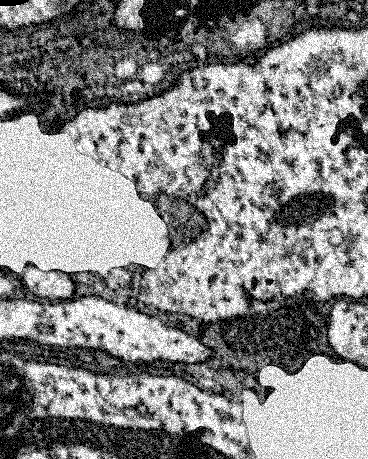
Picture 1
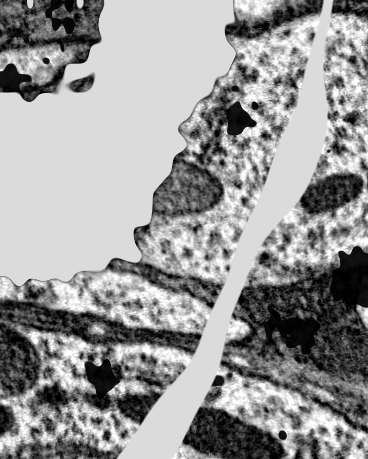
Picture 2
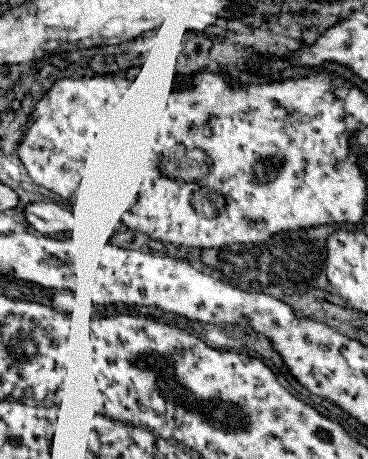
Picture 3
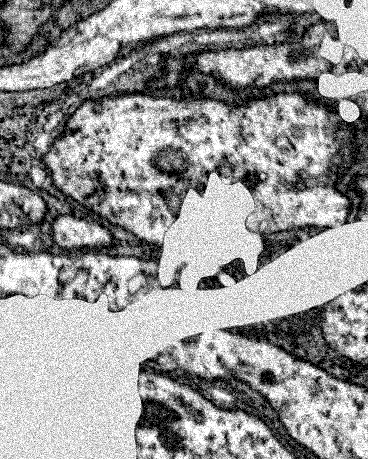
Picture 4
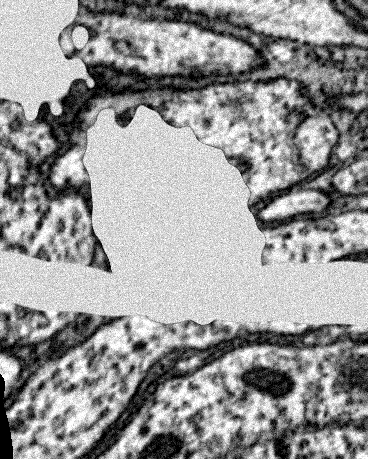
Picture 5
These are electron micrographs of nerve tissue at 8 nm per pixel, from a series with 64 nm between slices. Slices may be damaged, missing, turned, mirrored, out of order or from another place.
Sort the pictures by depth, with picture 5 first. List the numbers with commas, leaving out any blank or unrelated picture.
5, 4, 3, 2, 1

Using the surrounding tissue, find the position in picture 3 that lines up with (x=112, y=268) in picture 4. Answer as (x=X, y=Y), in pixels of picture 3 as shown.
(x=121, y=262)

